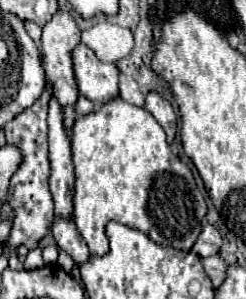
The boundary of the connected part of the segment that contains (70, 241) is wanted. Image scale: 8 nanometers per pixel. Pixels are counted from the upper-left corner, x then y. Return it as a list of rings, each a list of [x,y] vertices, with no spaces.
[[[55,219],[51,233],[53,233],[59,249],[63,249],[67,255],[71,255],[77,265],[83,265],[85,261],[89,261],[89,257],[91,257],[89,247],[81,239],[81,235],[71,219]]]

